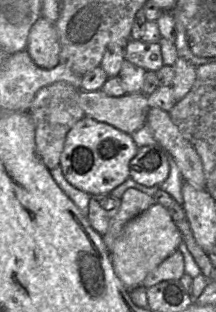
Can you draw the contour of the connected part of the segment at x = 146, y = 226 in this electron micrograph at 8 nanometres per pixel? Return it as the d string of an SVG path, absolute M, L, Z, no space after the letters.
M155 203L125 225L108 251L116 276L126 289L135 289L142 286L141 283L148 273L177 250L181 242L183 237L169 211Z

